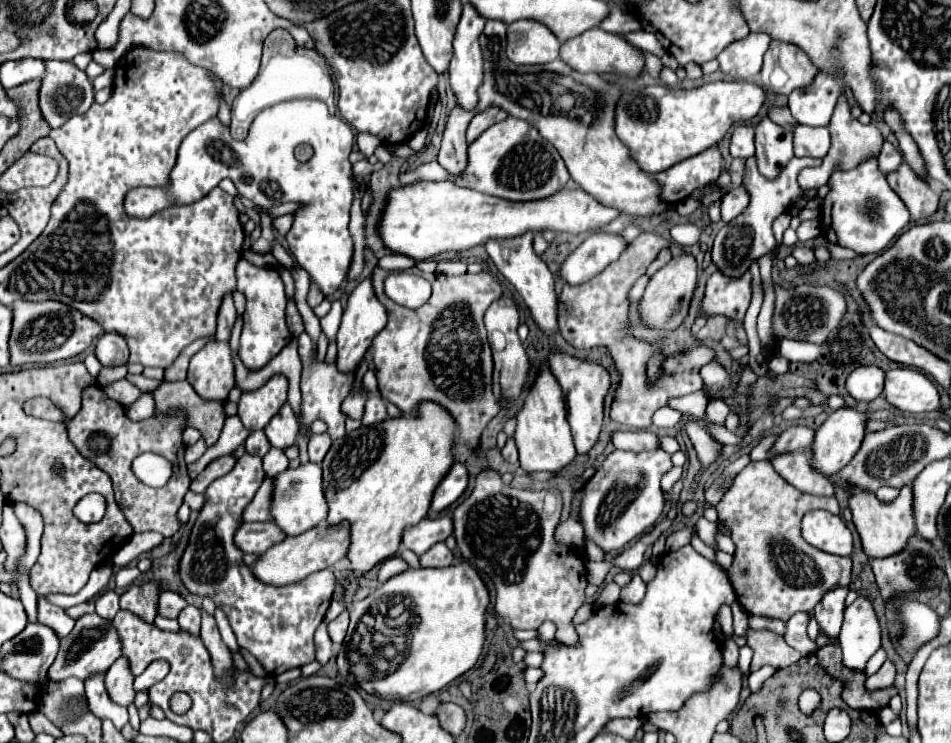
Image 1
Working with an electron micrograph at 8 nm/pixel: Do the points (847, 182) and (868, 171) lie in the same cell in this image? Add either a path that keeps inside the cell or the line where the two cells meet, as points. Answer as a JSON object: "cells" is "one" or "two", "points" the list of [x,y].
{"cells":"one","points":[[860,183]]}

